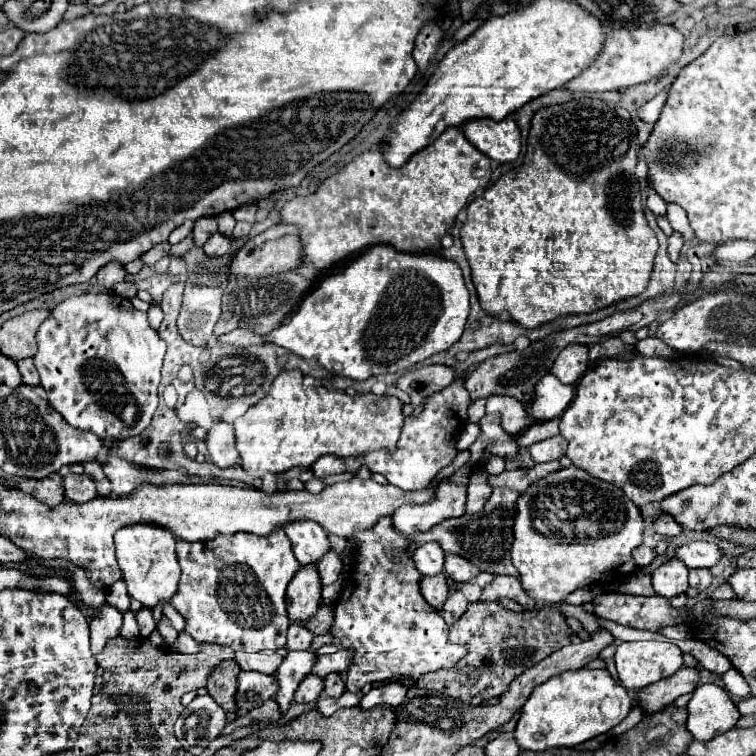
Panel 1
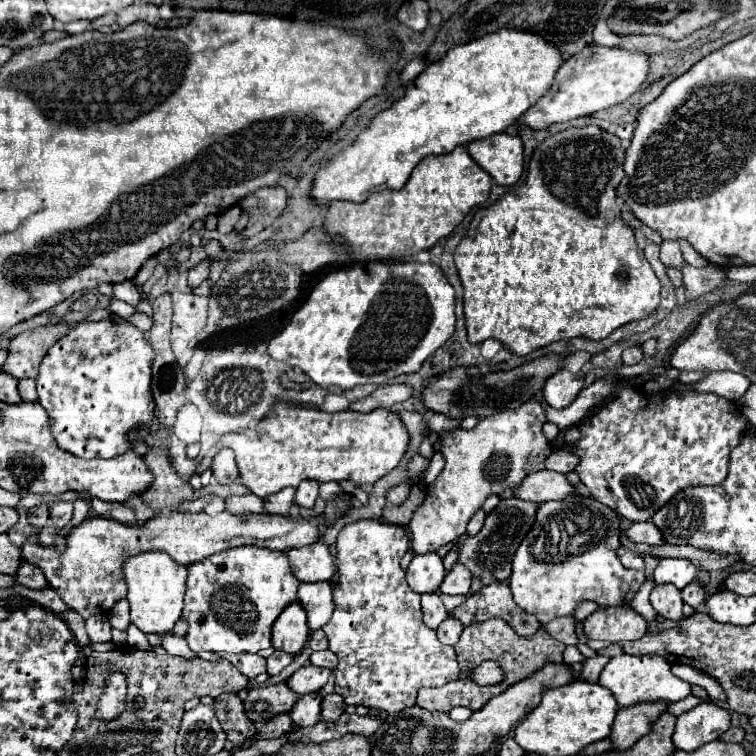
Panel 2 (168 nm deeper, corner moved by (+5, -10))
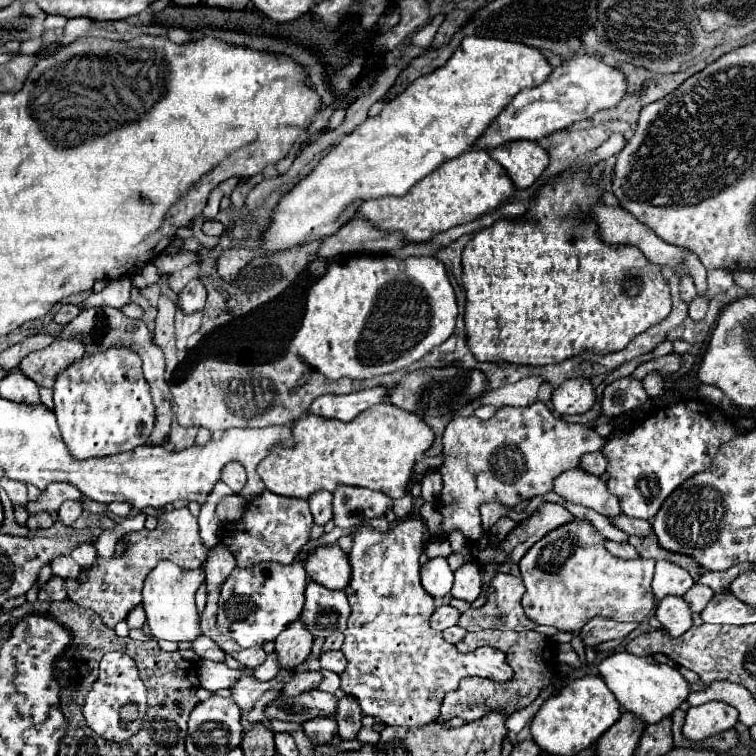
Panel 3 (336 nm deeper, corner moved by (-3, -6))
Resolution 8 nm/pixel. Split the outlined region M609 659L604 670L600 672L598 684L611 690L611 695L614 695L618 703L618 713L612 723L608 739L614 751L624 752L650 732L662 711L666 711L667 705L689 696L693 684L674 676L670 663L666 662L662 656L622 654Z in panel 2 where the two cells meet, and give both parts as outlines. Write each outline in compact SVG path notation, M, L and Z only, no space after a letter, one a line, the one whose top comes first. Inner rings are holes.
M622 654L610 661L600 672L598 684L611 690L619 707L633 707L638 703L667 703L683 700L692 692L692 685L672 674L671 665L662 656L630 656Z
M638 703L633 707L619 707L608 739L612 749L624 752L654 725L662 711L666 711L667 703Z

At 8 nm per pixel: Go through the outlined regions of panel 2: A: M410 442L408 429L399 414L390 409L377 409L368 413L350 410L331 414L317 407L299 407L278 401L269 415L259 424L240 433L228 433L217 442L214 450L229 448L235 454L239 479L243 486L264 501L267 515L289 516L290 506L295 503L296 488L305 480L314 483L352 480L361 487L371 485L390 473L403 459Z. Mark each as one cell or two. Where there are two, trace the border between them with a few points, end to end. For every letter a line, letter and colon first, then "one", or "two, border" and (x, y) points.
A: two, border (294, 489), (291, 486), (286, 486), (273, 494), (267, 495), (263, 499)

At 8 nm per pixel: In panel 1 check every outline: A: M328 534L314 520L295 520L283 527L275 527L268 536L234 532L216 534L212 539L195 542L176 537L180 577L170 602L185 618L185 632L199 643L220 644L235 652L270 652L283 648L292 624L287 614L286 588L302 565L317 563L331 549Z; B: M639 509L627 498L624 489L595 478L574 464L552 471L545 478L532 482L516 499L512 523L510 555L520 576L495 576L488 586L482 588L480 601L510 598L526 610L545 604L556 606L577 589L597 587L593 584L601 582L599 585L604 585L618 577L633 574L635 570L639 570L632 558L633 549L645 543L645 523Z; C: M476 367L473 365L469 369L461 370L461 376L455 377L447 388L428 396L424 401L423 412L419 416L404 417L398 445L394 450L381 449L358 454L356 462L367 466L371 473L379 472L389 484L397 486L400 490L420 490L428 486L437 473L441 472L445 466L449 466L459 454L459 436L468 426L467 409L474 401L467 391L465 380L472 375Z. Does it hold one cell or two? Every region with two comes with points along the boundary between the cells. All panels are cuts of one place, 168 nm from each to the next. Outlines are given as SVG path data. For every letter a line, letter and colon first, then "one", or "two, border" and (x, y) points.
A: two, border (282, 527), (291, 544), (294, 557), (301, 565)
B: two, border (518, 577), (523, 590), (538, 604)
C: one

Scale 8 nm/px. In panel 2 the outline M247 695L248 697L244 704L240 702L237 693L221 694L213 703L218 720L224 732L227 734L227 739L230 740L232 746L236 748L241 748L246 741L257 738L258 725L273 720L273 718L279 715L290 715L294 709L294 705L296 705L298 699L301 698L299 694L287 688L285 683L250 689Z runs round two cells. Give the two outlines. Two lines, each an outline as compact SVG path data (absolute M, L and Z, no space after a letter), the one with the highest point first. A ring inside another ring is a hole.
M285 683L250 689L247 695L243 704L245 714L252 723L258 725L279 715L290 715L301 698L299 694L287 688Z
M237 693L221 694L215 699L213 706L227 734L227 739L230 740L233 747L241 748L246 741L257 738L259 726L252 723L252 720L245 714Z

